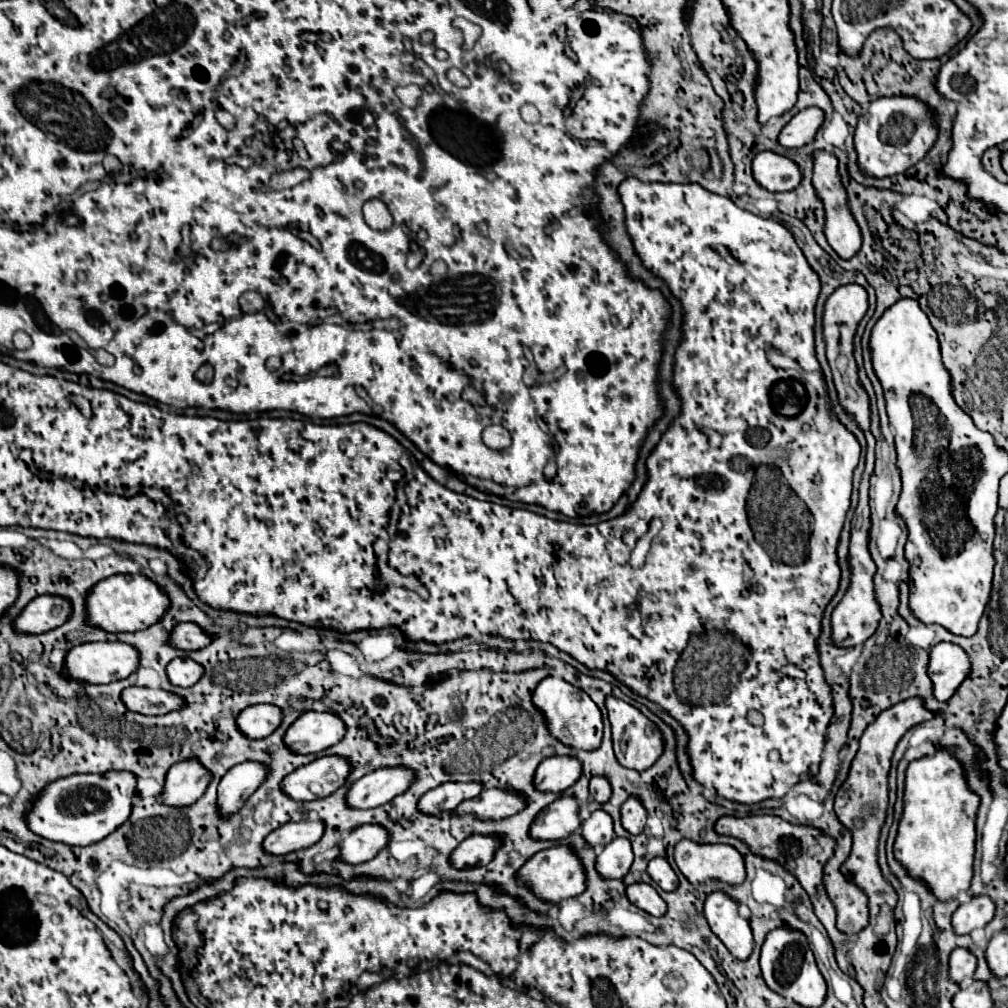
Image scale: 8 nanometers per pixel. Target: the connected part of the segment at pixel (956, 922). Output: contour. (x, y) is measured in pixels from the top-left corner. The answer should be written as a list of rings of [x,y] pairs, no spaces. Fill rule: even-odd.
[[[988,895],[972,897],[970,901],[962,903],[952,915],[952,927],[956,933],[972,933],[978,927],[986,927],[986,923],[994,917],[994,901]]]

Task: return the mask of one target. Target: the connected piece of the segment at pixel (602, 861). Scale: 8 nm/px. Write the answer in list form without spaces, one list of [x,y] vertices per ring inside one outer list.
[[[616,837],[596,857],[596,869],[606,879],[622,879],[634,863],[632,843],[626,837]]]

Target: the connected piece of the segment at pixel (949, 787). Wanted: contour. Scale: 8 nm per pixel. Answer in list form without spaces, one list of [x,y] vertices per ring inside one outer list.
[[[950,749],[916,759],[906,769],[904,813],[894,843],[896,859],[910,875],[926,879],[932,893],[946,901],[968,891],[974,875],[976,813],[980,795],[968,787],[964,767]]]

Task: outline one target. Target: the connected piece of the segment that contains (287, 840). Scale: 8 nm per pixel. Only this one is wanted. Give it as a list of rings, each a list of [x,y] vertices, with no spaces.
[[[290,821],[264,839],[264,849],[274,855],[286,855],[318,843],[324,835],[324,821]]]

